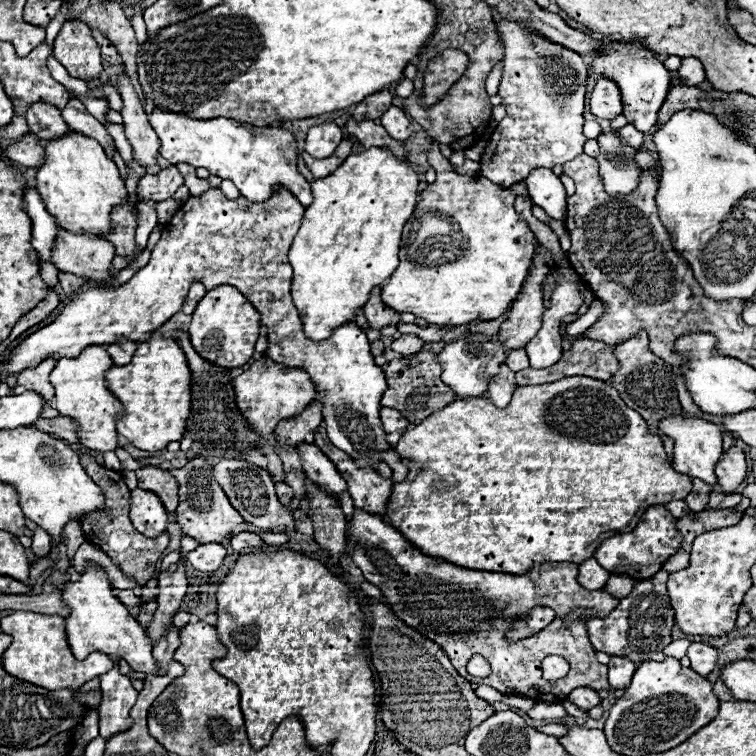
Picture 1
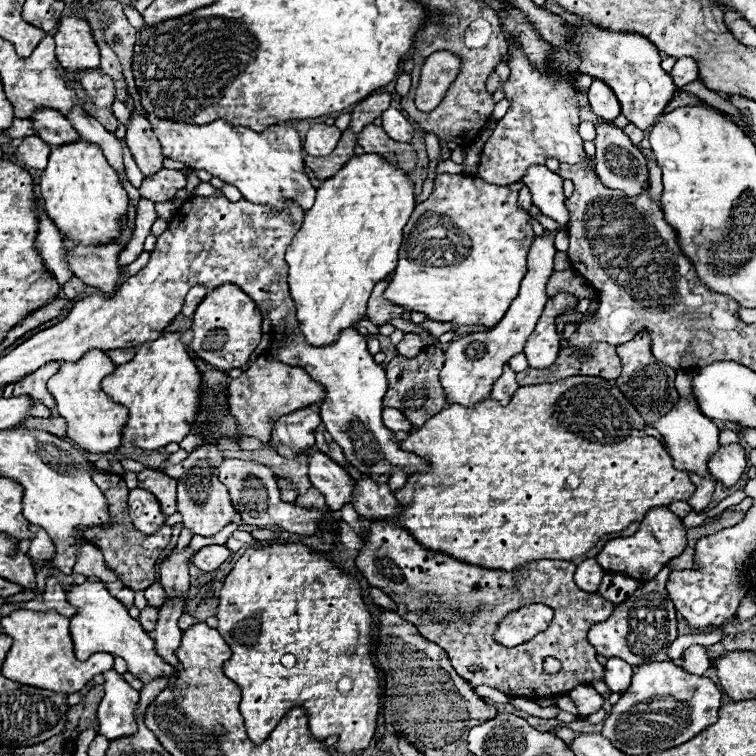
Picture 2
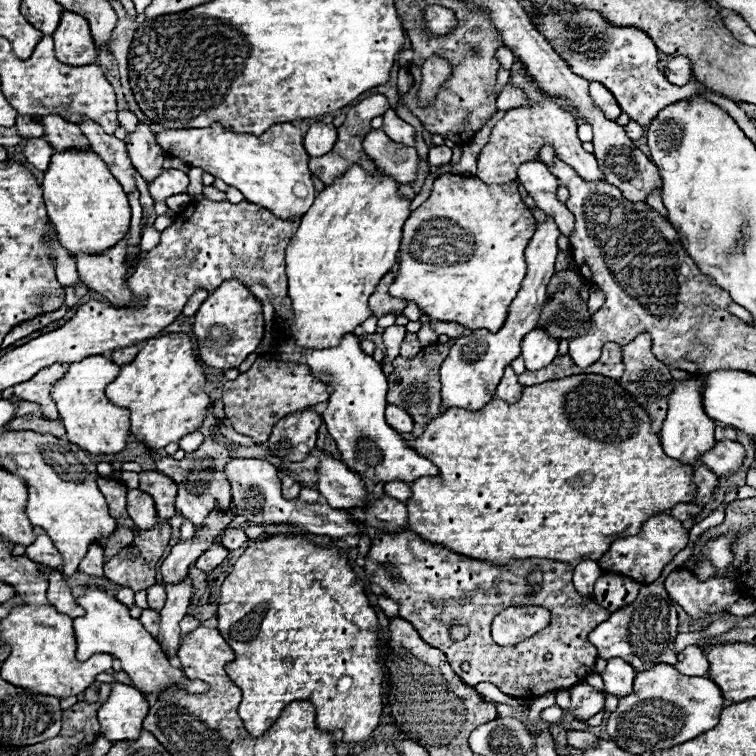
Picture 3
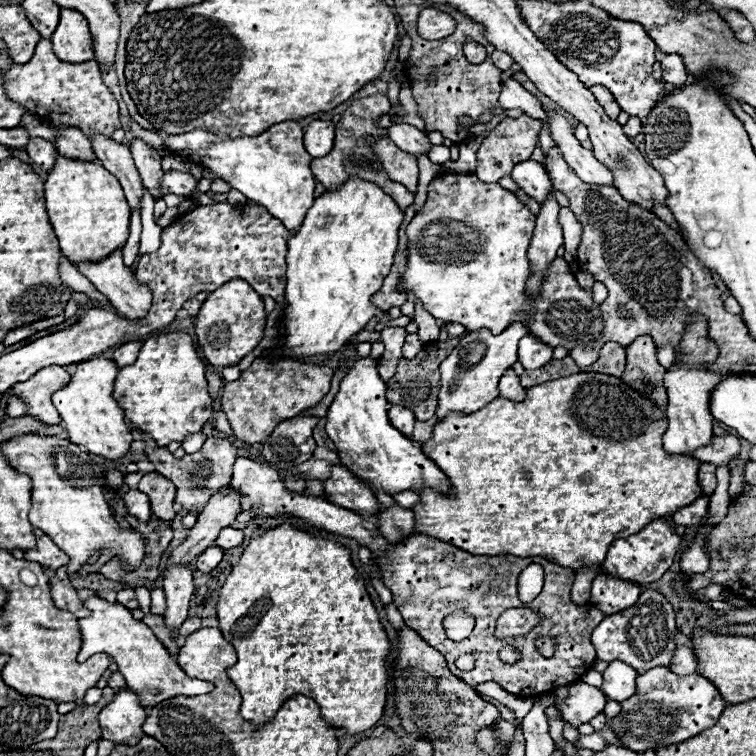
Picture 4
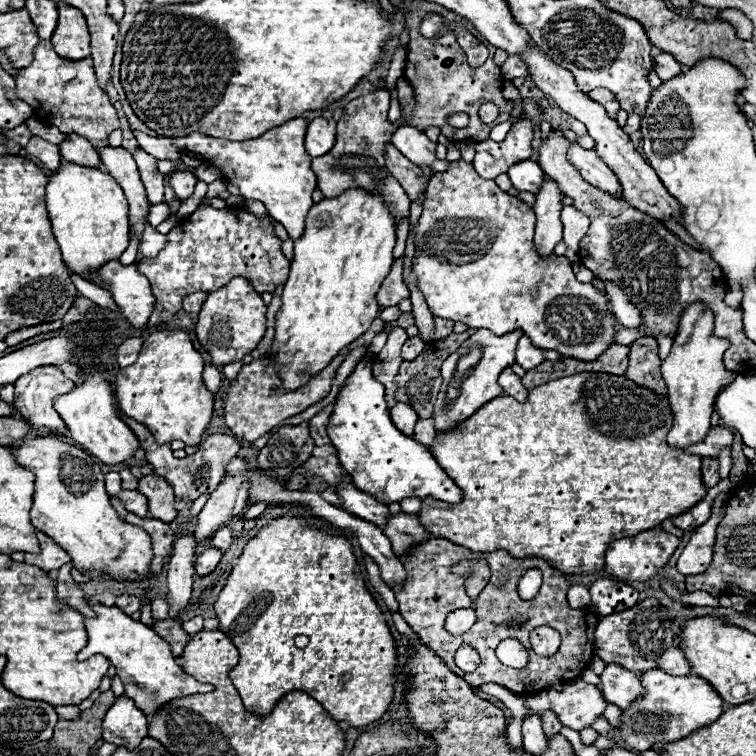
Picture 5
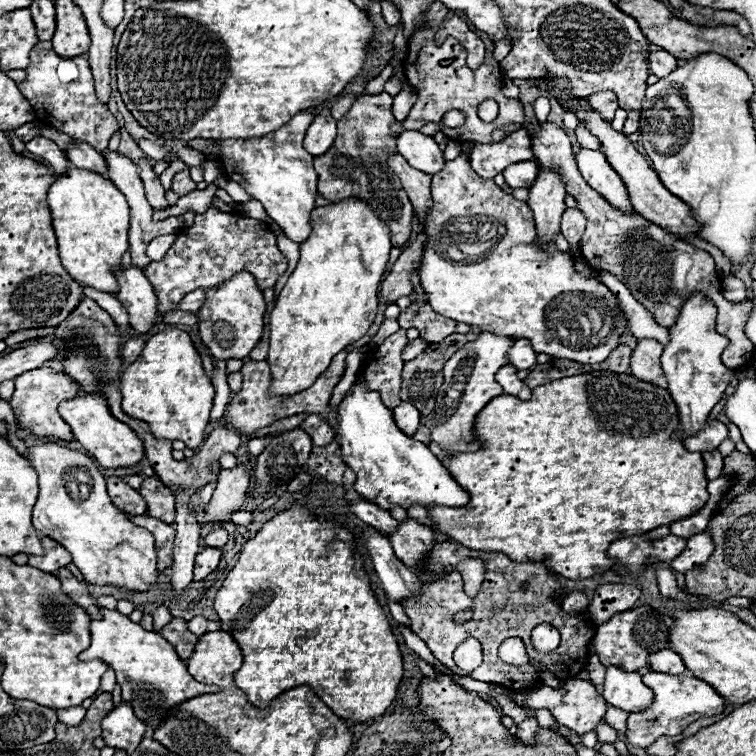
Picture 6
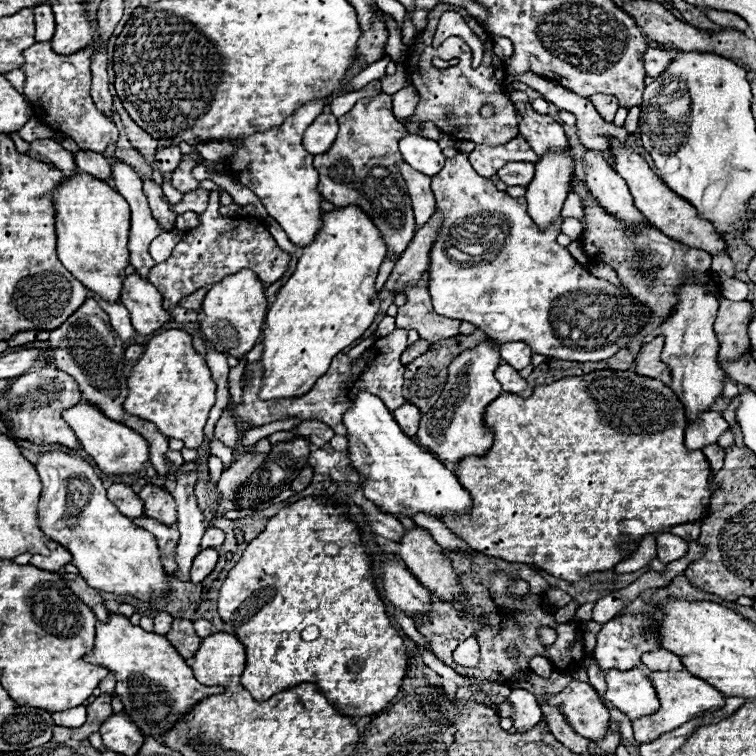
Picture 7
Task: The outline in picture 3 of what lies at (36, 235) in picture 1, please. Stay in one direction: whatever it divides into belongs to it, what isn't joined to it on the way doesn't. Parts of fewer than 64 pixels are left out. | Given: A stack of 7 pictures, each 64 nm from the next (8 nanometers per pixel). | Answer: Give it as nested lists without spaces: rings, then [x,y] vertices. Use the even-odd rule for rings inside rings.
[[[52,236],[50,240],[50,246],[54,250],[54,266],[56,266],[56,276],[58,280],[64,284],[64,286],[74,286],[74,284],[84,284],[78,276],[78,270],[76,270],[76,264],[74,264],[74,258],[58,244],[56,236]]]

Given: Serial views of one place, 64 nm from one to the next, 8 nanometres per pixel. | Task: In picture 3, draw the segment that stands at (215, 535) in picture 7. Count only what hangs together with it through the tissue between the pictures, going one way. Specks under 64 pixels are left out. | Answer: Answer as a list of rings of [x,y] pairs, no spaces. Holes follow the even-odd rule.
[[[234,528],[234,530],[226,530],[226,534],[222,536],[222,546],[224,548],[228,548],[228,550],[236,550],[236,548],[240,548],[244,542],[248,540],[248,536],[244,534],[244,530],[242,528]]]

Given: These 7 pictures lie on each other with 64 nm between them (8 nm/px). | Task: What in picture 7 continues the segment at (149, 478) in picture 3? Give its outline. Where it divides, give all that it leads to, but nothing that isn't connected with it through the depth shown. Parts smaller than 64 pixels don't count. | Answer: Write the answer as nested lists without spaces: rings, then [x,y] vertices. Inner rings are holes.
[[[148,484],[142,488],[140,498],[144,500],[146,518],[160,520],[162,524],[168,524],[168,526],[176,524],[176,502],[166,490],[162,490],[154,484]]]

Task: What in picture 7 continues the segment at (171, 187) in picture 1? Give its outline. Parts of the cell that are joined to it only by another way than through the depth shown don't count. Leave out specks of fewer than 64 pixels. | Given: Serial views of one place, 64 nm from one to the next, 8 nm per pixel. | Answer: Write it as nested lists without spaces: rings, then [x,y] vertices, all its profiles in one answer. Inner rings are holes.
[[[194,150],[192,154],[186,154],[186,156],[182,158],[180,166],[172,172],[172,186],[174,186],[176,190],[180,190],[182,194],[200,188],[200,182],[192,176],[192,168],[194,168],[196,164],[200,164],[200,160],[202,160],[202,158],[198,158],[198,152]]]

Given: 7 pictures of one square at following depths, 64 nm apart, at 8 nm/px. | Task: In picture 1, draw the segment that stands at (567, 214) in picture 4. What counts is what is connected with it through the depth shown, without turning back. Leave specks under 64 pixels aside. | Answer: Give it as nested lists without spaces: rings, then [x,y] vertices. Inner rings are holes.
[[[534,168],[530,176],[524,178],[524,184],[530,192],[530,198],[536,206],[554,220],[566,218],[566,192],[560,178],[548,168]]]

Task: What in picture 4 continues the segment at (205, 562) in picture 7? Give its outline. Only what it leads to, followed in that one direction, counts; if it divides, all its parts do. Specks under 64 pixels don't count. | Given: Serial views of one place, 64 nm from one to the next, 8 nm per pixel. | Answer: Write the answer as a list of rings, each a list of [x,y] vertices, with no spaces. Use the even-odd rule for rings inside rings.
[[[218,546],[206,548],[206,550],[196,558],[196,570],[204,572],[204,574],[212,572],[212,570],[220,564],[222,556],[224,556],[224,550],[222,550],[222,548],[218,548]]]

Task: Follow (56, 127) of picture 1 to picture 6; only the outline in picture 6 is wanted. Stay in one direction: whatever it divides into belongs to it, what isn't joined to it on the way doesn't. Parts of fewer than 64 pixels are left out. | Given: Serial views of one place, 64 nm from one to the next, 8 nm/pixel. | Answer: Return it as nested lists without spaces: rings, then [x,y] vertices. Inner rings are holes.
[[[74,142],[74,146],[70,150],[66,150],[66,156],[72,162],[72,166],[76,166],[76,168],[84,168],[84,170],[90,170],[96,174],[104,174],[108,170],[106,158],[84,142]]]

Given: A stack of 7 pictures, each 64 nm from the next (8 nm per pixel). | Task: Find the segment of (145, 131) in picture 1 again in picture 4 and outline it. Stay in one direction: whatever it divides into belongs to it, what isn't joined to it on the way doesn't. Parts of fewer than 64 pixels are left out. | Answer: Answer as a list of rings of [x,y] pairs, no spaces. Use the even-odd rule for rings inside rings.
[[[134,140],[134,144],[130,146],[132,150],[132,156],[134,156],[134,162],[136,162],[136,168],[142,176],[142,182],[144,186],[148,188],[148,192],[152,194],[154,200],[160,200],[160,180],[162,180],[162,168],[160,168],[160,160],[162,156],[154,150],[150,150],[142,140]]]

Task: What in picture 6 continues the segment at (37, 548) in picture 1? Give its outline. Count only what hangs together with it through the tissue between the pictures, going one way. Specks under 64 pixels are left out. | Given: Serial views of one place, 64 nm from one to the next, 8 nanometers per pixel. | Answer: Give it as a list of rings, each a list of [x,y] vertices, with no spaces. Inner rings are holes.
[[[42,538],[42,546],[44,546],[46,554],[44,556],[30,556],[28,558],[30,566],[36,566],[44,572],[56,572],[72,562],[72,556],[68,556],[68,550],[60,548],[60,544],[56,544],[52,538]]]

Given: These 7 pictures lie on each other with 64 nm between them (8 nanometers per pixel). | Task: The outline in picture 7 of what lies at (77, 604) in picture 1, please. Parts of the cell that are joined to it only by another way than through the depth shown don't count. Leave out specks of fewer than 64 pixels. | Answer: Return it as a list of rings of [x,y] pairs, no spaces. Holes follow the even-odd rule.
[[[110,614],[108,622],[96,624],[96,644],[86,660],[104,666],[114,674],[118,682],[114,694],[122,700],[126,714],[144,736],[152,736],[156,740],[174,728],[174,724],[182,720],[200,700],[226,692],[224,686],[200,684],[194,678],[192,668],[164,636],[144,632],[120,614]]]

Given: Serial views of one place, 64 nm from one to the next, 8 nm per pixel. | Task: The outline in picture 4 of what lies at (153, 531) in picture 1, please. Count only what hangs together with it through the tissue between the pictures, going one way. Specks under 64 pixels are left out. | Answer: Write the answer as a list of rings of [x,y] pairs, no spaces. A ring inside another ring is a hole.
[[[130,490],[126,492],[124,496],[124,504],[128,508],[128,514],[136,516],[138,520],[142,522],[148,522],[152,518],[152,510],[150,510],[150,502],[148,502],[148,496],[144,492],[138,492],[138,490]]]

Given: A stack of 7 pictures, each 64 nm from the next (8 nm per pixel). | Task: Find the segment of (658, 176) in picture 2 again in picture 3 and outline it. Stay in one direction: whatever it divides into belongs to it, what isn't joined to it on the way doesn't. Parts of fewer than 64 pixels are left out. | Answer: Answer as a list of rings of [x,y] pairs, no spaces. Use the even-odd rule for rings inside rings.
[[[658,192],[650,194],[650,196],[648,196],[648,200],[646,200],[646,204],[648,204],[654,212],[658,212],[660,216],[664,216],[664,218],[668,216],[668,210],[666,210],[666,206],[662,204],[662,198],[660,198],[660,194],[658,194]]]

